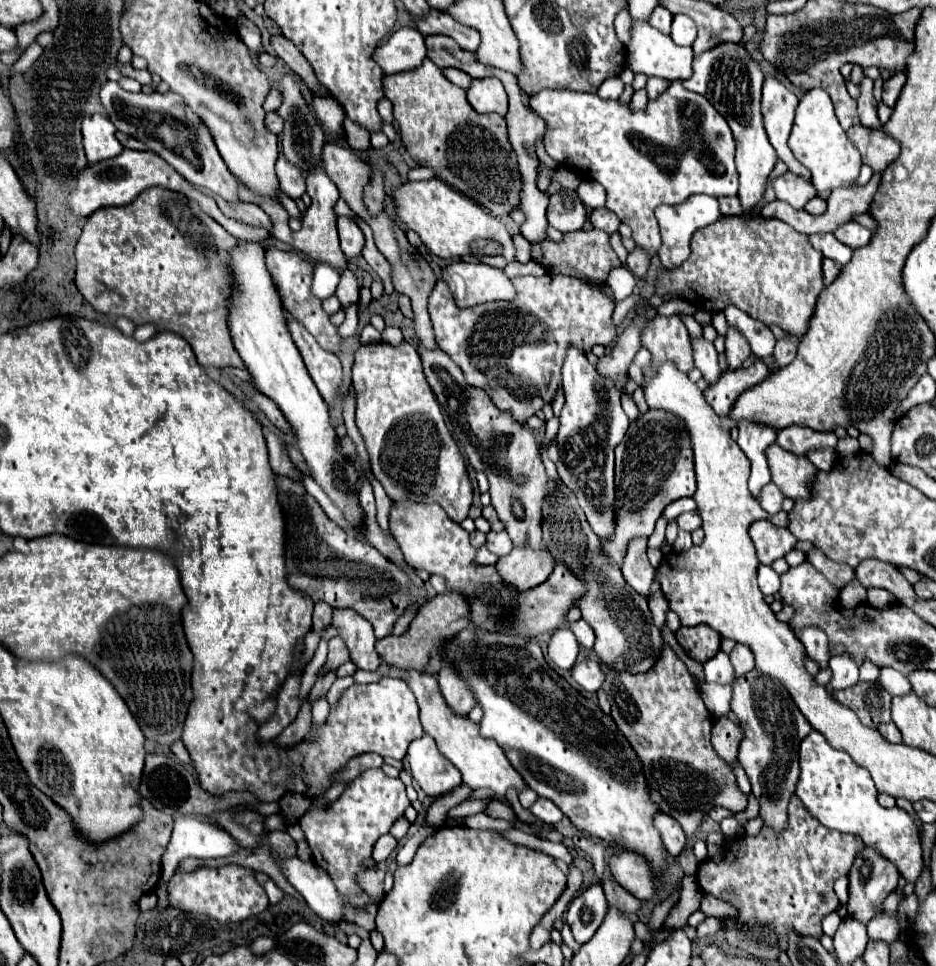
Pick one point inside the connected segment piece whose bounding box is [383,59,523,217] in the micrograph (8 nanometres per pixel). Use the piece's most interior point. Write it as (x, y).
(439, 129)

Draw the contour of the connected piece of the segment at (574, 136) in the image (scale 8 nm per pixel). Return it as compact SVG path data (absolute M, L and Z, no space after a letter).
M671 83L669 89L657 99L649 101L643 111L633 113L619 101L605 101L593 93L541 89L529 97L529 107L545 121L545 149L551 159L561 167L573 165L585 177L599 181L607 189L607 209L611 209L621 223L627 223L633 231L633 241L657 255L661 247L659 225L653 215L661 203L677 205L693 193L705 195L737 195L739 181L735 169L735 139L727 121L717 109L699 93L687 91L681 83Z

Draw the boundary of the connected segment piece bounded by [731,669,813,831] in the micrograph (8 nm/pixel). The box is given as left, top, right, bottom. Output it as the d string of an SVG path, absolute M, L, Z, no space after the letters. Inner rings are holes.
M753 669L749 673L745 673L745 677L739 677L733 683L733 699L731 699L731 711L741 719L741 727L743 727L743 741L739 747L739 761L751 781L753 793L759 799L761 811L759 815L763 817L763 821L767 825L773 825L773 829L783 829L787 825L787 805L791 795L795 793L795 783L799 777L799 761L797 761L797 749L799 743L803 741L803 737L813 729L811 723L803 717L803 713L797 709L795 701L791 699L789 691L773 677L763 675L761 671Z

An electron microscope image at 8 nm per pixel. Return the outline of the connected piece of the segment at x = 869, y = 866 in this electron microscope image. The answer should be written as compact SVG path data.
M865 847L861 853L855 855L853 867L849 871L849 903L847 903L849 915L861 923L869 923L875 915L883 911L883 901L891 891L895 891L897 879L899 879L897 867L889 859L879 855L875 849Z

